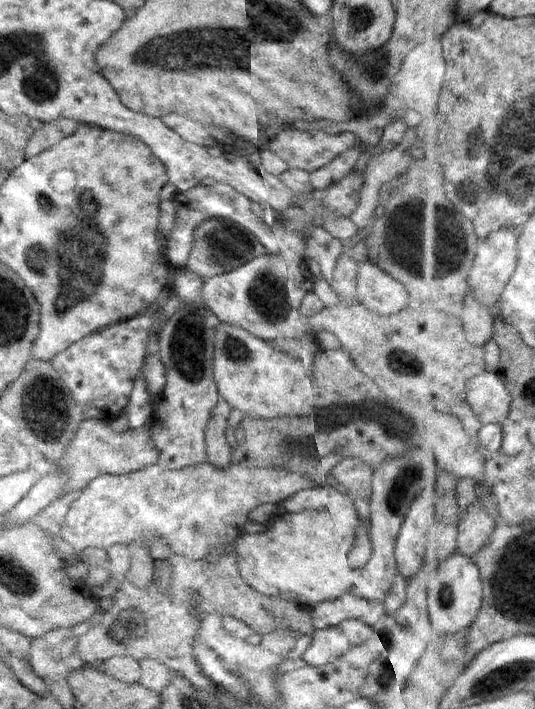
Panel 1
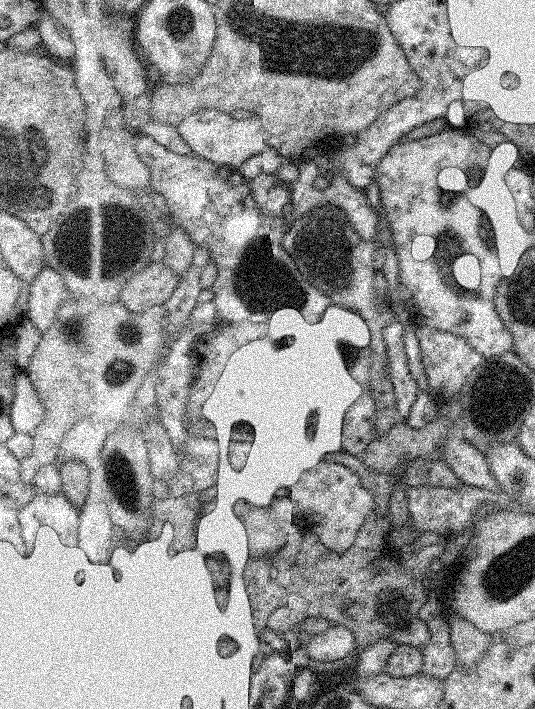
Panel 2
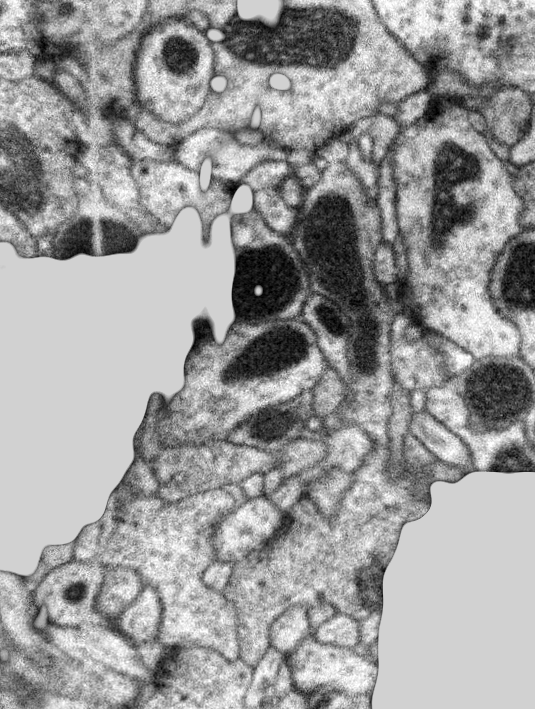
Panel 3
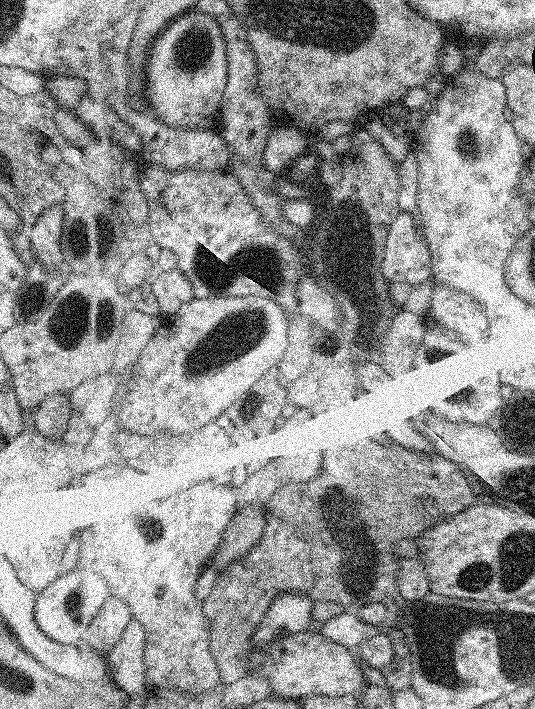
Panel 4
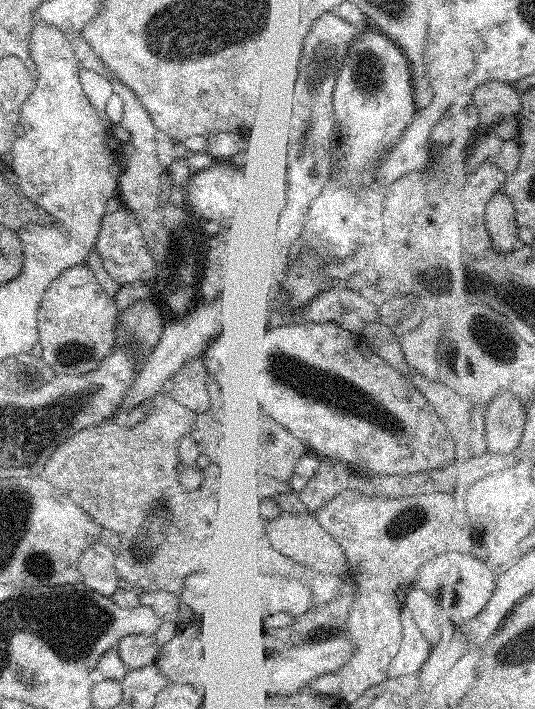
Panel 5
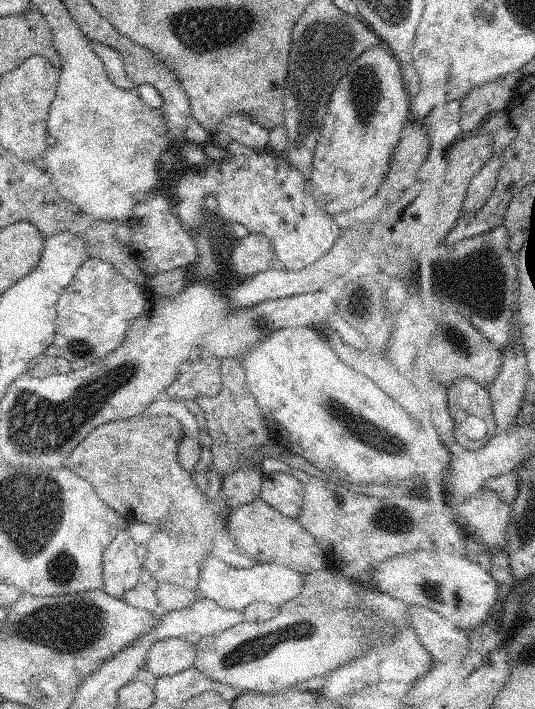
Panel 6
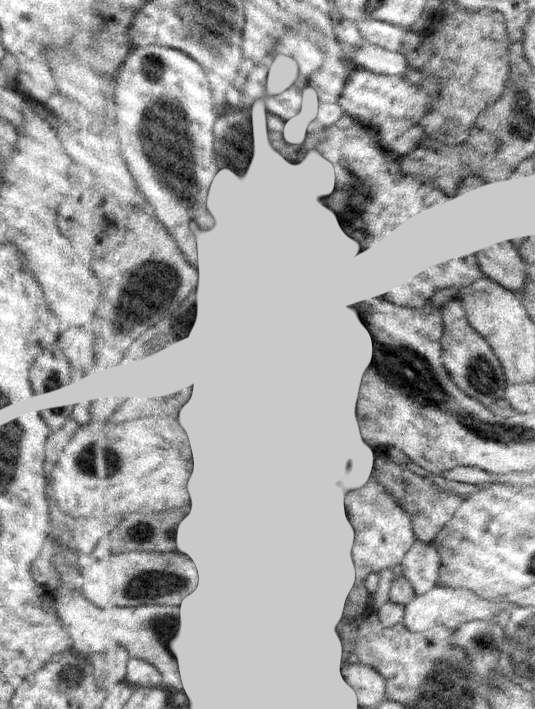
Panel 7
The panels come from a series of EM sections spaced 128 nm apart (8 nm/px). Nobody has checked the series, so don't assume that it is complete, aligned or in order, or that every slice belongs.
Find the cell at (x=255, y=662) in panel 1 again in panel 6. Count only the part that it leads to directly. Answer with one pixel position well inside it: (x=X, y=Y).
(x=47, y=647)

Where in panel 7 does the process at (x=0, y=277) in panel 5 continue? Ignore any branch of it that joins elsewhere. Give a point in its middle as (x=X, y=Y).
(x=499, y=258)

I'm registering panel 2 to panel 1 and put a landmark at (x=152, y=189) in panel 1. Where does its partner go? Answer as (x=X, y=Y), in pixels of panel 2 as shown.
(x=382, y=193)

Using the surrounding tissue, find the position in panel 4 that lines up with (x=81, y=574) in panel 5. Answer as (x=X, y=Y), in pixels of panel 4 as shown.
(x=425, y=579)

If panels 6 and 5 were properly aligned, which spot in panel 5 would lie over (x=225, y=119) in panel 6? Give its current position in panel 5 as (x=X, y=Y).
(x=192, y=120)

